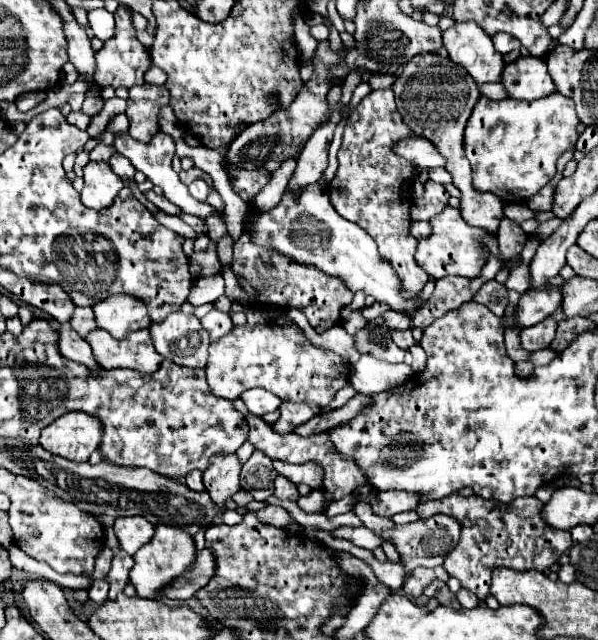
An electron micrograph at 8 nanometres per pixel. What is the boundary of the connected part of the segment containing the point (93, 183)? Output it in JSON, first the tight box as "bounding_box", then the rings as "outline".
{"bounding_box":[81,162,125,210],"outline":[[[89,162],[83,170],[83,180],[81,202],[95,210],[111,206],[119,190],[125,186],[125,182],[111,170],[109,162]]]}

